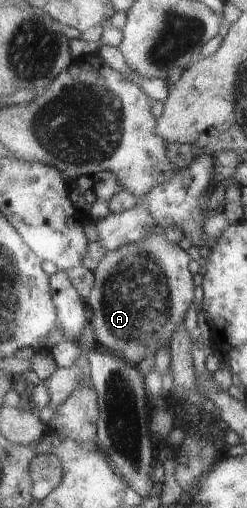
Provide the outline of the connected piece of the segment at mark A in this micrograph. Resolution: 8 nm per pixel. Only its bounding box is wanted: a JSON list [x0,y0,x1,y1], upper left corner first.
[90,230,196,365]

